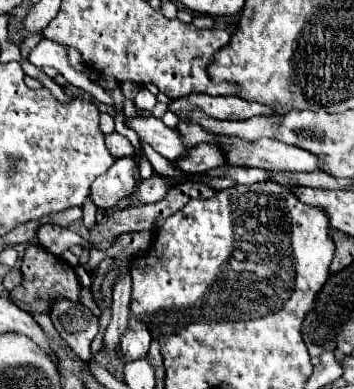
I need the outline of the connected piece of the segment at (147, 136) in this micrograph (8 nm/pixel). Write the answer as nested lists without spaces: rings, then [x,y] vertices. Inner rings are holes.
[[[133,116],[133,118],[125,118],[125,126],[135,130],[141,142],[149,144],[153,150],[157,150],[169,162],[173,162],[189,152],[189,148],[183,146],[177,130],[167,128],[159,118]]]

